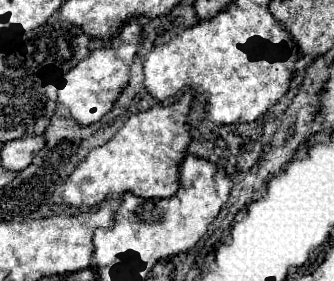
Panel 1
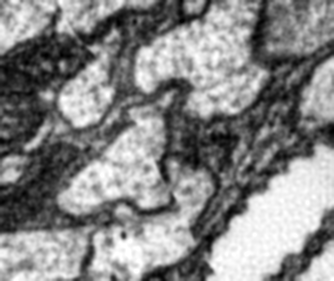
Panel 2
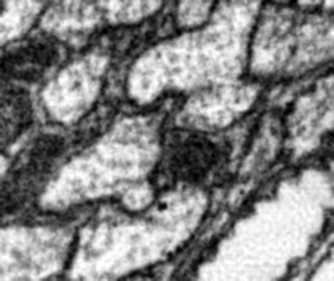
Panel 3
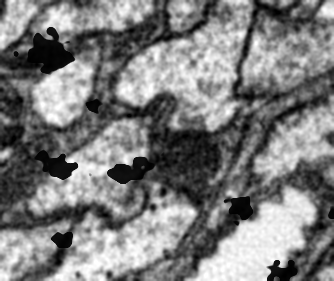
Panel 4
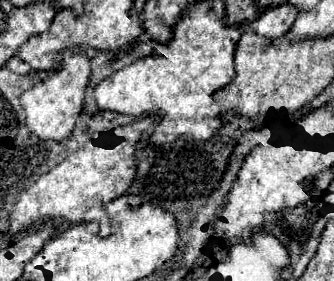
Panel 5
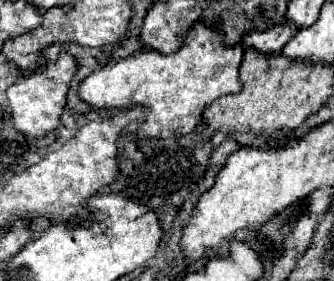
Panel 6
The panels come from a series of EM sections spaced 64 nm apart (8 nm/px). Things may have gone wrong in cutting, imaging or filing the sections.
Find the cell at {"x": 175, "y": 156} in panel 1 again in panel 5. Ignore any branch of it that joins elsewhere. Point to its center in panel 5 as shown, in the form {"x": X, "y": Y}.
{"x": 76, "y": 191}

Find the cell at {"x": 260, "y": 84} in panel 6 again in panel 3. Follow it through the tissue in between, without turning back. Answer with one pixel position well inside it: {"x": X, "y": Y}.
{"x": 287, "y": 45}

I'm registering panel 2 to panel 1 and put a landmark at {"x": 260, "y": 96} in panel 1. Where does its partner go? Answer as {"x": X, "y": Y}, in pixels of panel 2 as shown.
{"x": 255, "y": 89}

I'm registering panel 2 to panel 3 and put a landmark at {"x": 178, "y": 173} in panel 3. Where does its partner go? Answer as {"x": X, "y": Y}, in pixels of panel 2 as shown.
{"x": 173, "y": 166}

